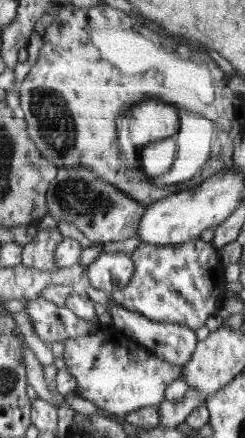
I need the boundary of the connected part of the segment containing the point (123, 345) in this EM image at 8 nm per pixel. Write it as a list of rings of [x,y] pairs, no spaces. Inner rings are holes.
[[[112,325],[101,333],[88,333],[64,341],[63,357],[78,381],[78,394],[107,412],[126,416],[140,409],[160,405],[166,389],[182,375],[182,368],[144,349],[133,338],[126,337]]]

